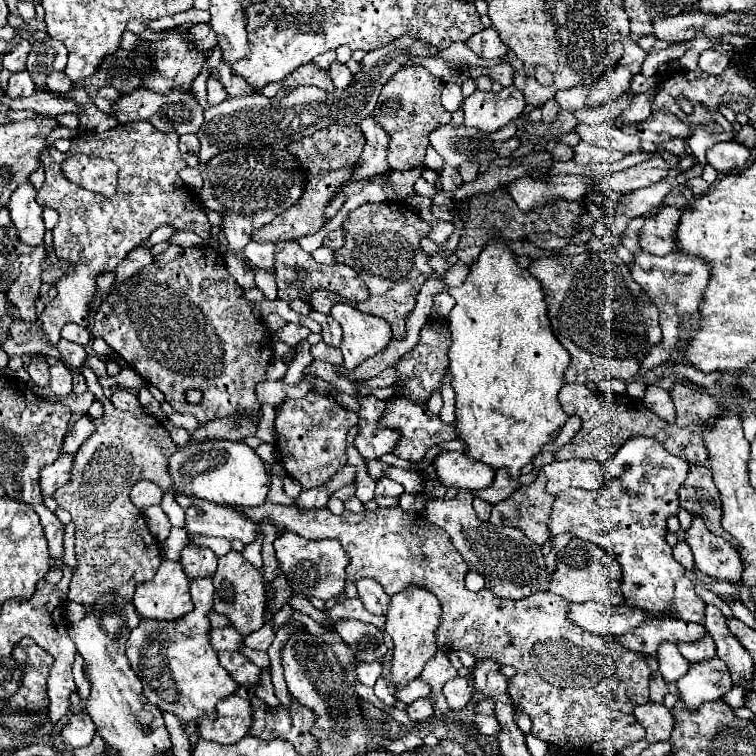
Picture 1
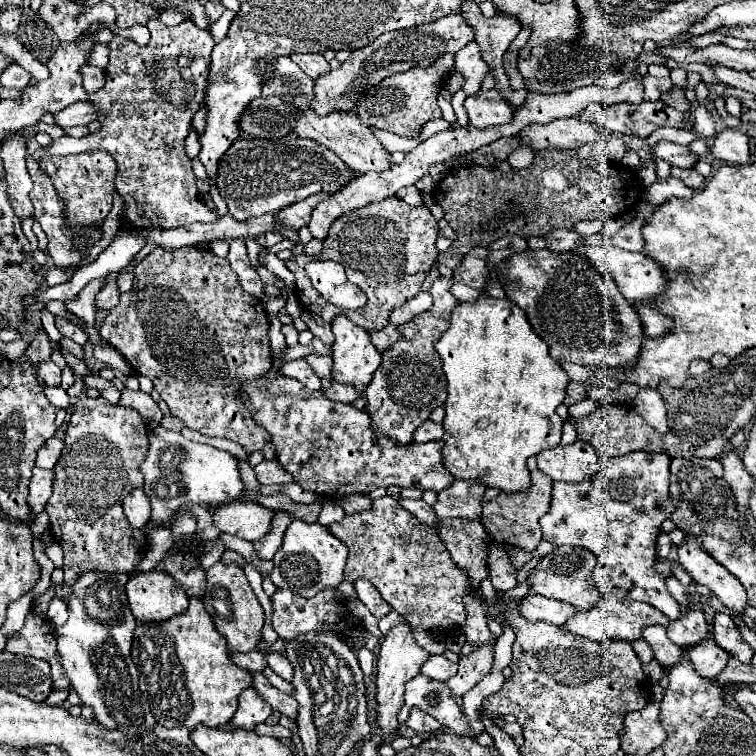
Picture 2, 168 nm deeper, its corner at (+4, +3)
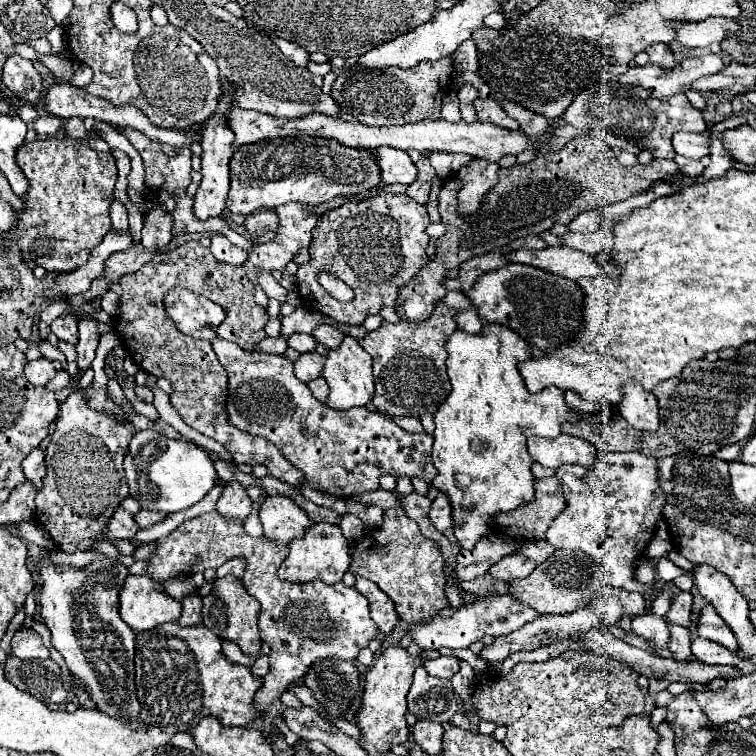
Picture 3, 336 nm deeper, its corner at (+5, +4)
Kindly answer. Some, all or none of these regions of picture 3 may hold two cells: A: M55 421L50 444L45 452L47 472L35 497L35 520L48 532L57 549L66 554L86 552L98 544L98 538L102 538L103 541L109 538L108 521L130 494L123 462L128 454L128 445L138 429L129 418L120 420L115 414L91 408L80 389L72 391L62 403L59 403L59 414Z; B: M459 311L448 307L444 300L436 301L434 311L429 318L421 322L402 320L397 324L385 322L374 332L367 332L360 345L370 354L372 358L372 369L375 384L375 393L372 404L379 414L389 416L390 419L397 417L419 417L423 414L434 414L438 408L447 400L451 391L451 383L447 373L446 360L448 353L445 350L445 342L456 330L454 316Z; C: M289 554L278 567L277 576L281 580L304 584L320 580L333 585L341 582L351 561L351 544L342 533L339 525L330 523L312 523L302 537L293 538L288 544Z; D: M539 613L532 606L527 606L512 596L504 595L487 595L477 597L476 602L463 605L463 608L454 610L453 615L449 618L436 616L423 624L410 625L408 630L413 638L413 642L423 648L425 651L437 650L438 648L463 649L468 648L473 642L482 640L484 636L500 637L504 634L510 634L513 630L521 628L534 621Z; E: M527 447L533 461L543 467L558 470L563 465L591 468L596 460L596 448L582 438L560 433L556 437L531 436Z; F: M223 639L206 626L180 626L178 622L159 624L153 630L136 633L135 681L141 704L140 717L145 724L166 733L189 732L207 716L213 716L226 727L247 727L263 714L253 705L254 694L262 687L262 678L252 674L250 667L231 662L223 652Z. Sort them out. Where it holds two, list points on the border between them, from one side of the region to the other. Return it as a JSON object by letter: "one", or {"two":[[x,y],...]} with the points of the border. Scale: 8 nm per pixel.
{"A":"one","B":"one","C":"one","D":"one","E":"one","F":"one"}

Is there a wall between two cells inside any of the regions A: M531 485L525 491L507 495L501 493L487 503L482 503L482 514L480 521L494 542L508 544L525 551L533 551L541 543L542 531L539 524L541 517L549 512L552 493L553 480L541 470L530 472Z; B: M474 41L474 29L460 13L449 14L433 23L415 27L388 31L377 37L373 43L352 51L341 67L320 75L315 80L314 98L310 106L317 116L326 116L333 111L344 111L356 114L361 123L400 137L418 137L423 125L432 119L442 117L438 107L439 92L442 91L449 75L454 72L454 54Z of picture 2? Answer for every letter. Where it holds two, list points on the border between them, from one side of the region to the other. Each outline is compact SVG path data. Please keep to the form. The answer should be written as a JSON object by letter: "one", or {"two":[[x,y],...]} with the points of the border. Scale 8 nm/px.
{"A":"one","B":{"two":[[453,54],[446,52],[427,66],[412,66],[385,76],[355,103],[356,113]]}}

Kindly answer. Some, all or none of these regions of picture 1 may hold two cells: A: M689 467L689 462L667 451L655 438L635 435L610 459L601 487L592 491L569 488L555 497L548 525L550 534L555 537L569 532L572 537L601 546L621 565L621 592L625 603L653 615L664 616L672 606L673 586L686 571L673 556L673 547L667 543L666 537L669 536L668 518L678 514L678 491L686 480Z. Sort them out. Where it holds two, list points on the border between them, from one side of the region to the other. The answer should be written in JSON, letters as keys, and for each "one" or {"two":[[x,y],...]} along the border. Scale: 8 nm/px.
{"A":"one"}

